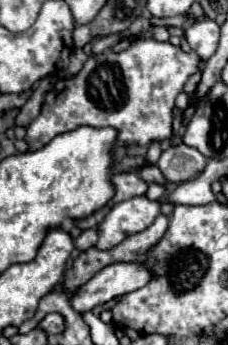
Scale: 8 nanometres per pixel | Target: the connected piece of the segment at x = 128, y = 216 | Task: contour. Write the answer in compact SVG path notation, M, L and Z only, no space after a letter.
M136 196L116 204L104 222L98 224L98 248L110 250L118 246L130 234L146 230L150 222L160 214L160 204L148 200L146 196Z

